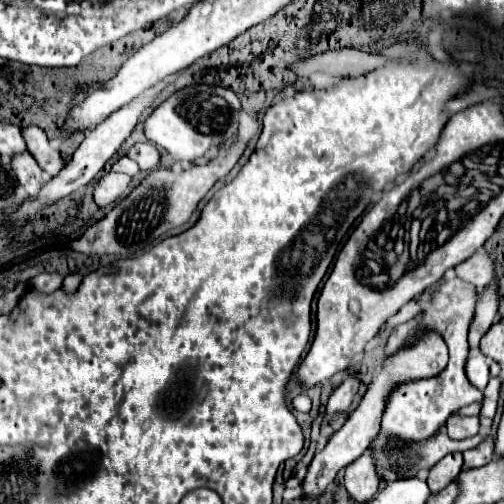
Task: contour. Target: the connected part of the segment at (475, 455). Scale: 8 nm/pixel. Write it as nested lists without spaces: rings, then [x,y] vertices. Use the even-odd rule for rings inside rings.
[[[488,437],[486,441],[482,441],[476,449],[464,451],[464,469],[482,467],[482,465],[490,463],[490,461],[492,461],[492,451],[494,451],[494,441],[492,441],[492,437]]]

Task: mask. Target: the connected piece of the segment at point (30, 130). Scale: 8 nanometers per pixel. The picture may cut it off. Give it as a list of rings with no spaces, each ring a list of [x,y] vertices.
[[[26,127],[26,129],[22,129],[22,135],[24,135],[24,139],[26,139],[26,145],[28,145],[30,155],[38,161],[38,165],[40,165],[48,175],[54,177],[56,171],[60,173],[60,169],[64,169],[66,163],[64,163],[60,151],[56,149],[54,143],[48,141],[46,133],[44,133],[40,127]]]

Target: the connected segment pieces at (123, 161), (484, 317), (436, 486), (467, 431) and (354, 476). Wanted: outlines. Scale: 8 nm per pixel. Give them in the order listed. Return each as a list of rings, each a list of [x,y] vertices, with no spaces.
[[[120,157],[114,165],[112,165],[112,171],[118,171],[118,173],[126,173],[130,177],[136,177],[140,173],[140,167],[136,165],[136,161],[132,161],[130,157]]]
[[[488,285],[480,293],[480,303],[476,305],[476,315],[474,315],[474,321],[470,325],[468,343],[471,347],[478,347],[486,329],[492,327],[492,323],[496,319],[496,309],[498,309],[496,285]]]
[[[450,453],[444,459],[440,459],[430,469],[430,475],[426,479],[430,491],[436,493],[436,491],[448,487],[456,479],[456,475],[460,473],[460,469],[462,469],[462,453]]]
[[[450,417],[446,427],[448,427],[448,437],[450,439],[468,439],[478,433],[478,417]]]
[[[368,449],[360,459],[344,469],[344,487],[354,501],[368,503],[378,491],[380,475],[376,473],[376,459],[372,449]]]

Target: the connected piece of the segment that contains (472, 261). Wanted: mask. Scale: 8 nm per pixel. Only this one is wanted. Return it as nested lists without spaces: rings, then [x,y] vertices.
[[[480,249],[478,253],[474,253],[470,259],[466,259],[464,263],[456,265],[456,273],[462,281],[472,283],[478,291],[484,289],[492,279],[494,279],[494,263],[492,259]]]

